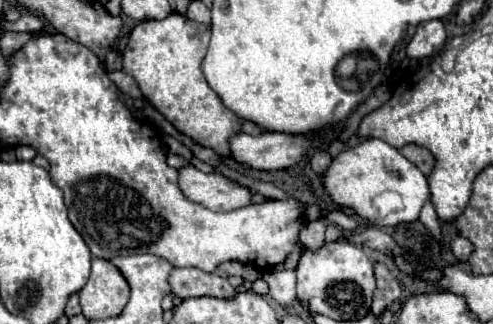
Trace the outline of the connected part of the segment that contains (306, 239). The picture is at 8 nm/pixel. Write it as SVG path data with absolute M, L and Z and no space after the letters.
M317 219L317 221L309 221L303 225L303 231L299 233L299 243L303 249L311 249L317 251L319 247L323 247L325 243L325 219Z

